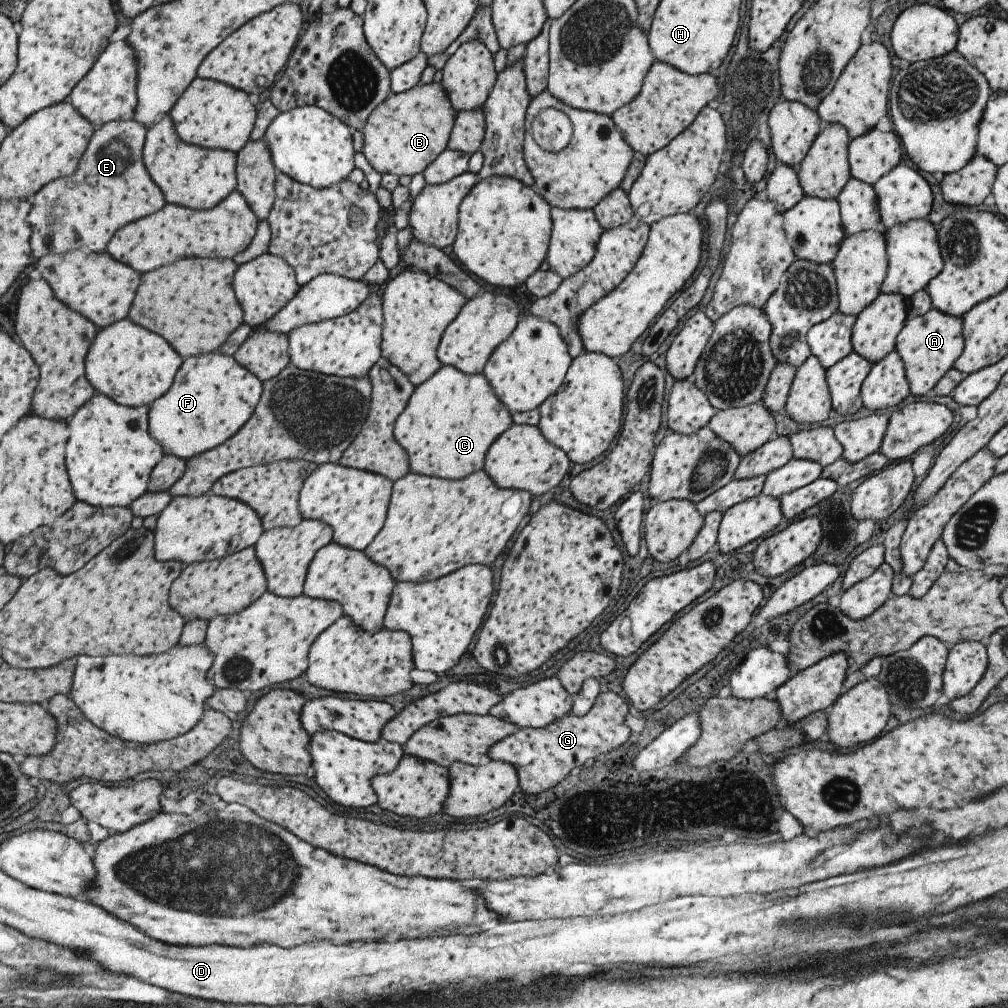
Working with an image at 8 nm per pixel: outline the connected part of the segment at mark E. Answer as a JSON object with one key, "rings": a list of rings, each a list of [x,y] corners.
{"rings":[[[134,120],[110,121],[103,124],[93,132],[77,166],[78,170],[75,170],[76,174],[54,179],[34,195],[34,204],[28,216],[28,222],[32,224],[30,244],[34,258],[42,258],[48,253],[67,253],[78,249],[103,253],[119,228],[164,208],[164,194],[154,184],[144,166],[143,146],[146,133],[147,128]]]}

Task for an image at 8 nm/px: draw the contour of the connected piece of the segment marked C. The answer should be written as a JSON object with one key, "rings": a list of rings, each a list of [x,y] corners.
{"rings":[[[442,365],[440,370],[415,388],[406,408],[396,419],[393,433],[408,453],[409,472],[456,480],[485,468],[488,449],[513,425],[511,416],[483,372],[469,375],[452,365]]]}

